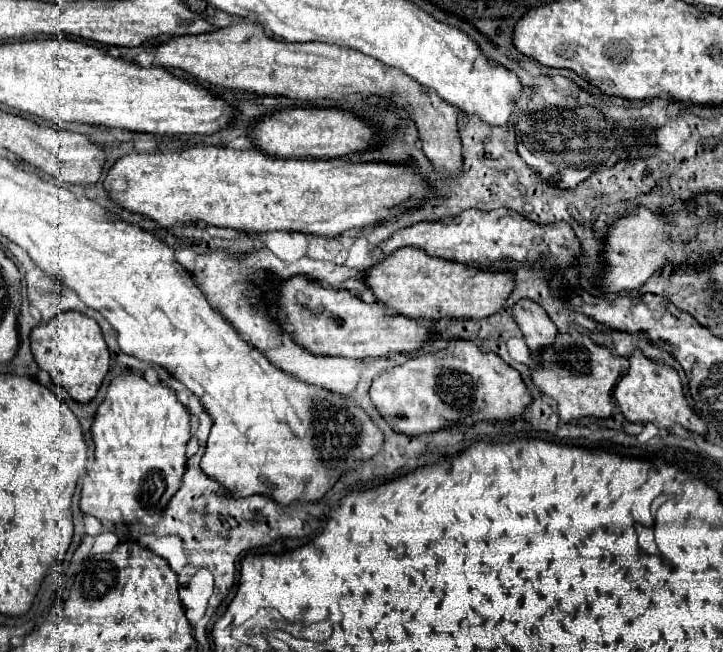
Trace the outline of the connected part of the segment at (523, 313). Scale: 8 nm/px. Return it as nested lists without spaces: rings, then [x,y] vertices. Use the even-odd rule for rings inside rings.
[[[531,299],[517,301],[513,307],[513,319],[523,331],[531,351],[539,351],[539,347],[547,347],[555,341],[557,327],[539,303]]]

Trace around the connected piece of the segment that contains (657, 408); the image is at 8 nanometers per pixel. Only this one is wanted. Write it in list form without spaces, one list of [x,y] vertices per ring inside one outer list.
[[[635,349],[629,355],[629,371],[617,381],[613,397],[621,409],[621,413],[625,415],[625,419],[629,421],[639,421],[639,423],[655,423],[659,429],[669,429],[673,423],[683,425],[685,429],[691,429],[695,433],[707,433],[707,425],[701,423],[701,419],[697,415],[693,415],[693,409],[689,407],[685,395],[683,395],[683,385],[681,385],[681,377],[675,371],[675,367],[657,361],[657,359],[649,359],[641,353],[641,349]]]

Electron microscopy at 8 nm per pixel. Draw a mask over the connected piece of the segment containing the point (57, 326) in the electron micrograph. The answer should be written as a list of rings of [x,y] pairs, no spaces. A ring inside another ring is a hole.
[[[65,311],[49,323],[39,323],[31,331],[29,341],[39,369],[49,371],[53,381],[61,385],[75,401],[87,403],[97,395],[97,389],[109,371],[111,357],[99,325],[91,317],[77,311]]]

